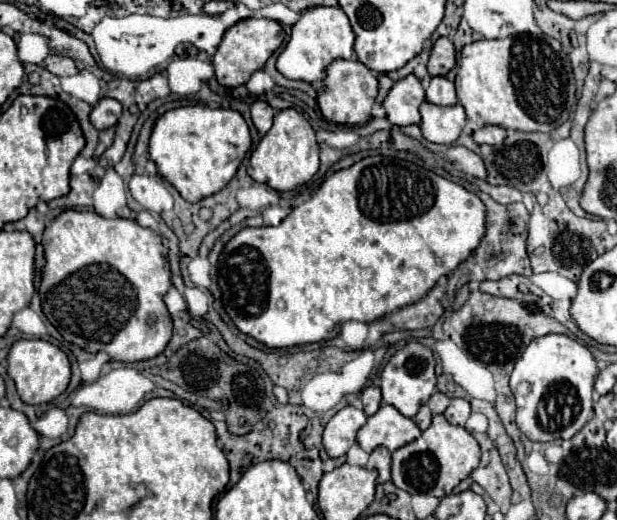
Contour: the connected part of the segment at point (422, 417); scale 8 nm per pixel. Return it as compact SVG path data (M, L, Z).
M425 404L425 406L421 406L421 408L419 408L419 412L417 412L417 416L413 418L413 422L415 422L421 430L427 430L427 428L429 428L429 424L431 424L431 418L433 418L433 414L431 414L429 406Z

